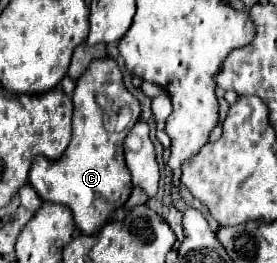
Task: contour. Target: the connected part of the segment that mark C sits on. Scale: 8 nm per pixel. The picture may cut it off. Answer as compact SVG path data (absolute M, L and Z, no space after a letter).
M112 57L96 59L76 81L76 89L72 95L74 103L74 119L72 119L72 141L60 161L50 161L44 157L36 157L30 169L28 183L36 189L36 193L50 203L66 205L76 219L76 227L84 233L96 233L104 227L104 219L126 203L132 193L130 173L124 163L124 137L126 135L110 135L102 129L104 107L114 99L122 99L132 109L132 125L140 119L140 103L138 99L124 87L122 73L118 63Z

